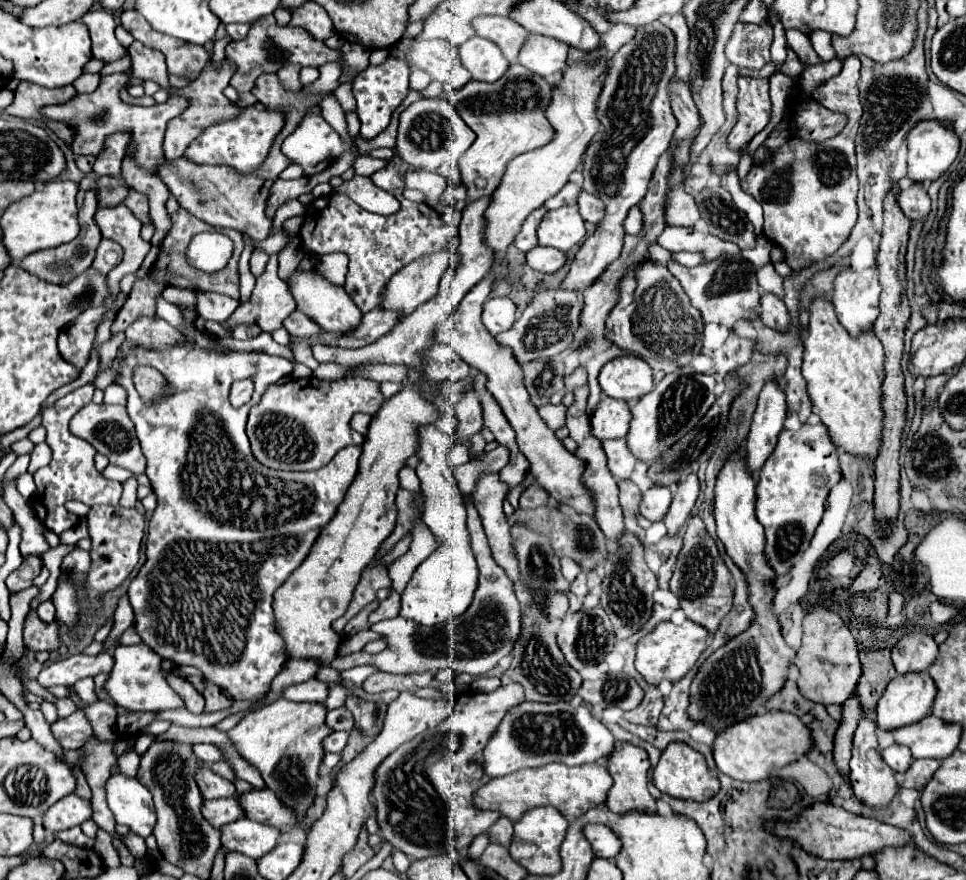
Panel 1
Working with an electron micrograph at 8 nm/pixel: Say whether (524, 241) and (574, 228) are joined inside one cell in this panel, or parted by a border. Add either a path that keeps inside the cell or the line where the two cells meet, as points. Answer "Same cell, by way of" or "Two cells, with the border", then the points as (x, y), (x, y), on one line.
Two cells, with the border (539, 245), (537, 229), (547, 210)

